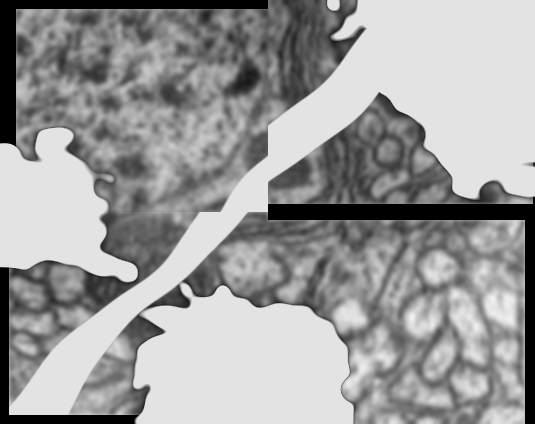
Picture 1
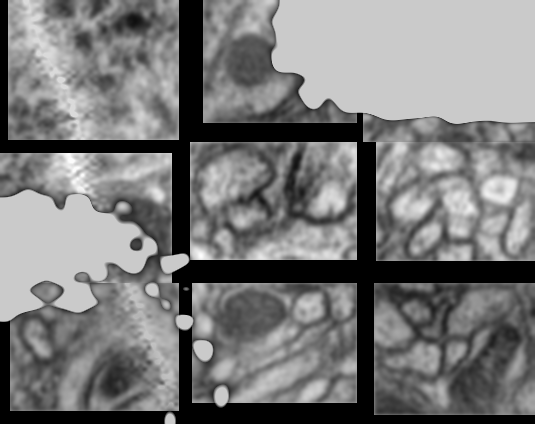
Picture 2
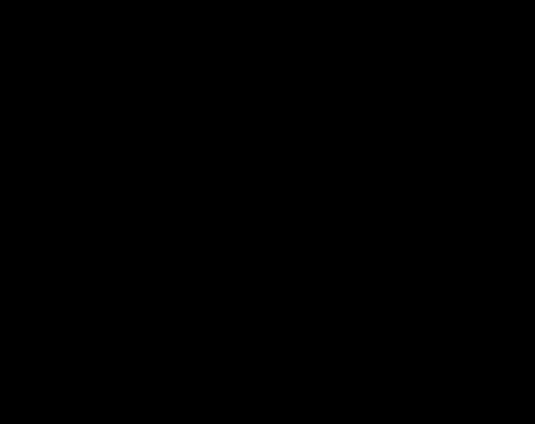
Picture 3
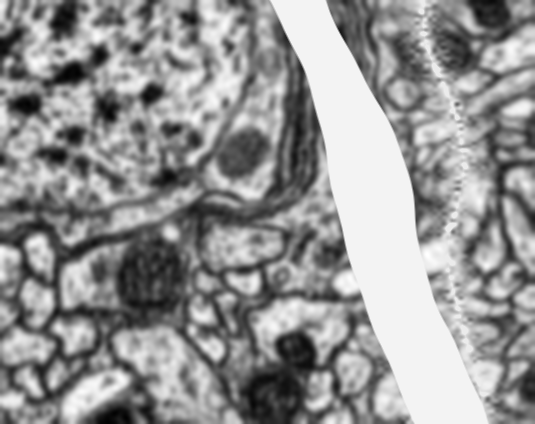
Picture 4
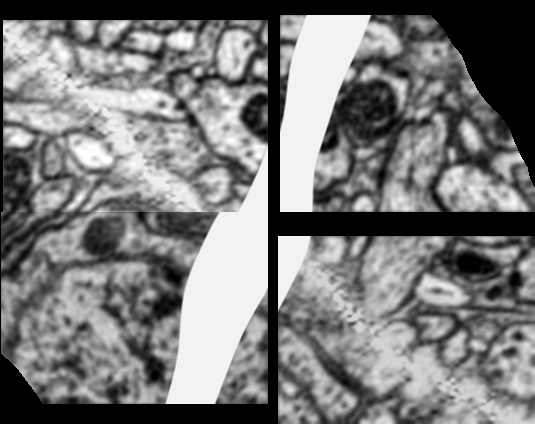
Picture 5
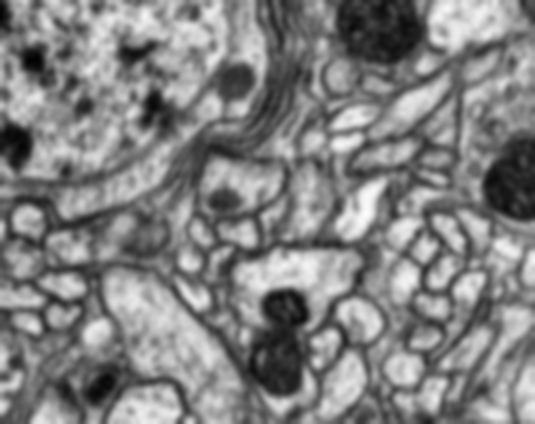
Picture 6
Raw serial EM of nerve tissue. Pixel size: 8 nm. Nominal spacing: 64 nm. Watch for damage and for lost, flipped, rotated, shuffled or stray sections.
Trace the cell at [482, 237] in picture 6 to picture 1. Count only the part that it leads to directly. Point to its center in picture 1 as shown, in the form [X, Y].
[435, 267]

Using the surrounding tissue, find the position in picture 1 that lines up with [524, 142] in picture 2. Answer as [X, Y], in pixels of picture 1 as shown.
[519, 253]

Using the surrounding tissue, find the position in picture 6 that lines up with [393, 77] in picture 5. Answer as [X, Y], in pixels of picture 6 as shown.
[291, 402]

